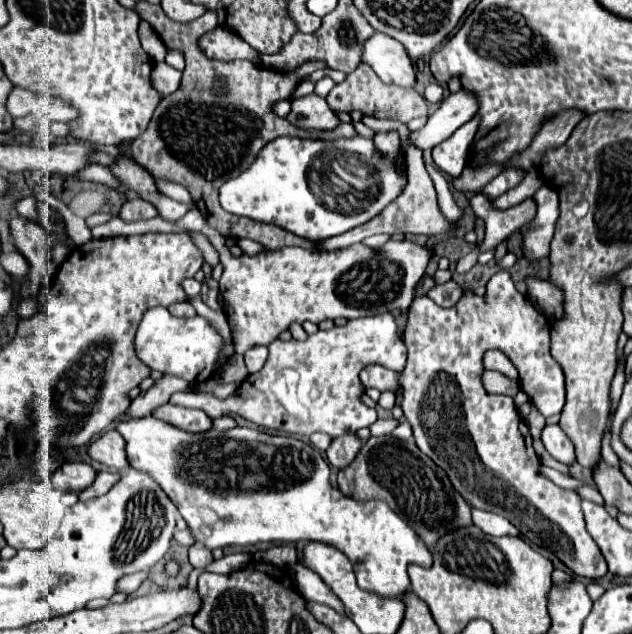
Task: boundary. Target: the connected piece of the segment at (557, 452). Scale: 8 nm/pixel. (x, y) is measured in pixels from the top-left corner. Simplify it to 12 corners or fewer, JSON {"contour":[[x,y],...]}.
{"contour":[[546,425],[542,443],[564,465],[572,465],[574,449],[560,425]]}

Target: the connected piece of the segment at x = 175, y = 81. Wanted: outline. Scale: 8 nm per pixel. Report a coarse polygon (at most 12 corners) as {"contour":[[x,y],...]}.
{"contour":[[156,63],[152,83],[162,95],[180,87],[182,73],[166,63]]}

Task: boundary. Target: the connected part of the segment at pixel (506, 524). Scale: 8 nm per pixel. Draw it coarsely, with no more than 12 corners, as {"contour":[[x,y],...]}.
{"contour":[[472,509],[472,521],[484,533],[518,535],[504,517]]}

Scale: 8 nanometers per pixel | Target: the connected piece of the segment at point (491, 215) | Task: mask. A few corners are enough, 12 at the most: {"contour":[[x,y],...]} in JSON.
{"contour":[[480,193],[470,199],[486,221],[478,251],[486,253],[536,217],[532,197],[496,211]]}

